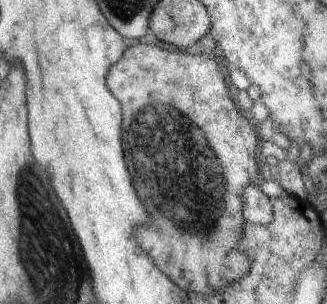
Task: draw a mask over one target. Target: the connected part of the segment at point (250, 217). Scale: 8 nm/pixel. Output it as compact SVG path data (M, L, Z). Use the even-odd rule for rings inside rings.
M249 185L244 190L243 200L246 224L266 227L273 222L273 202L259 186Z

